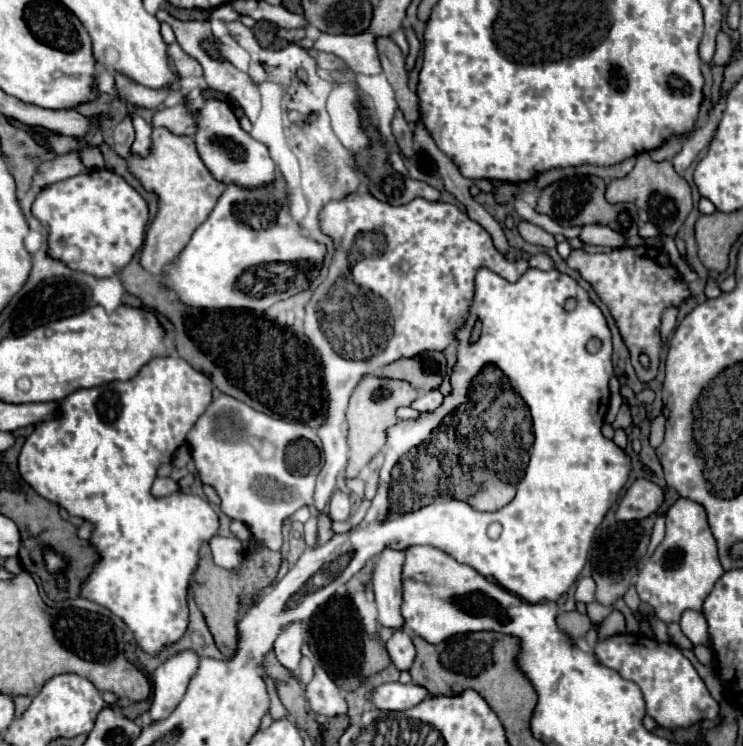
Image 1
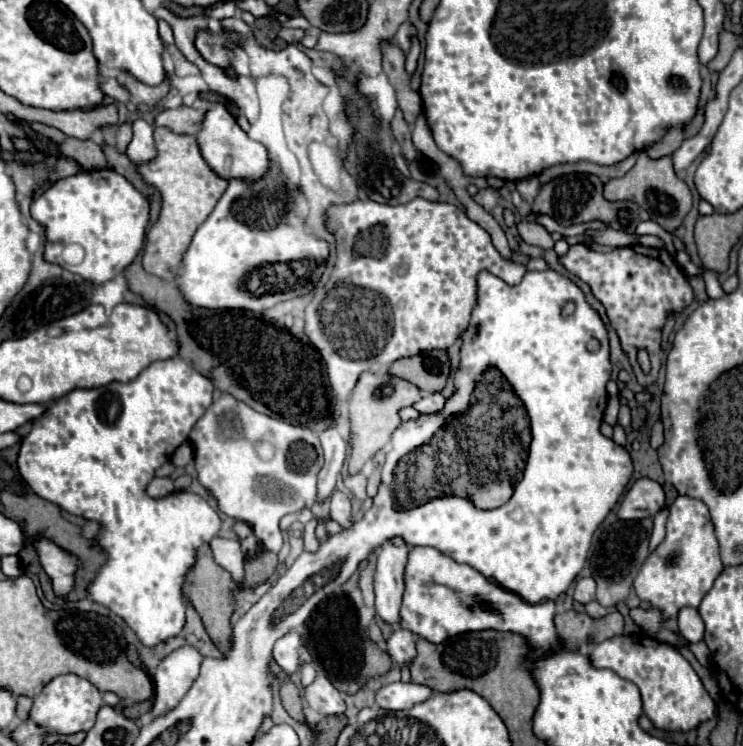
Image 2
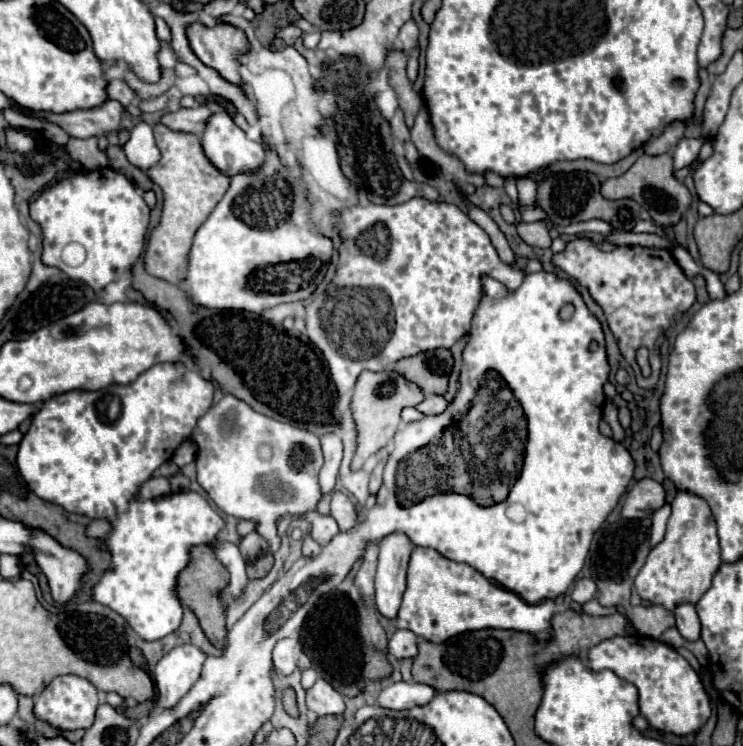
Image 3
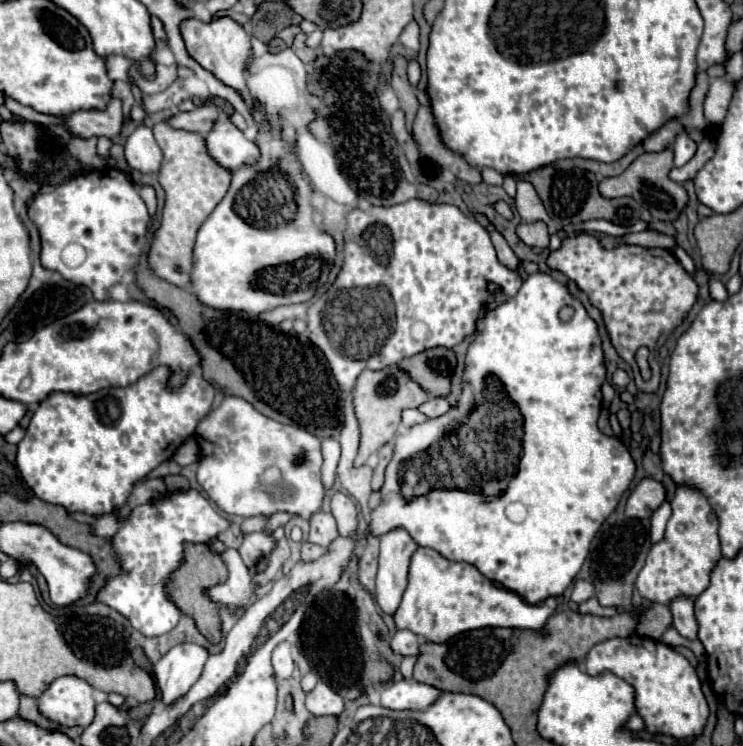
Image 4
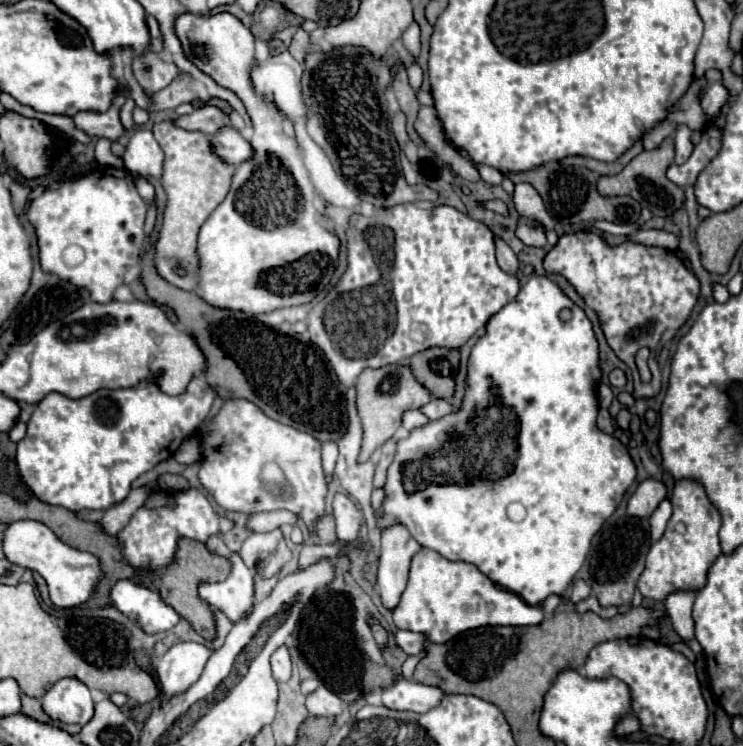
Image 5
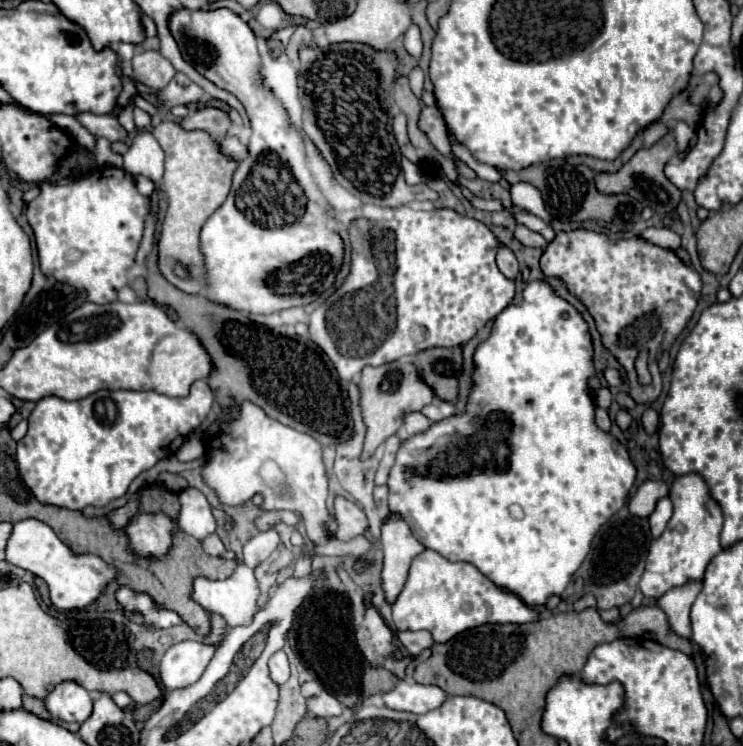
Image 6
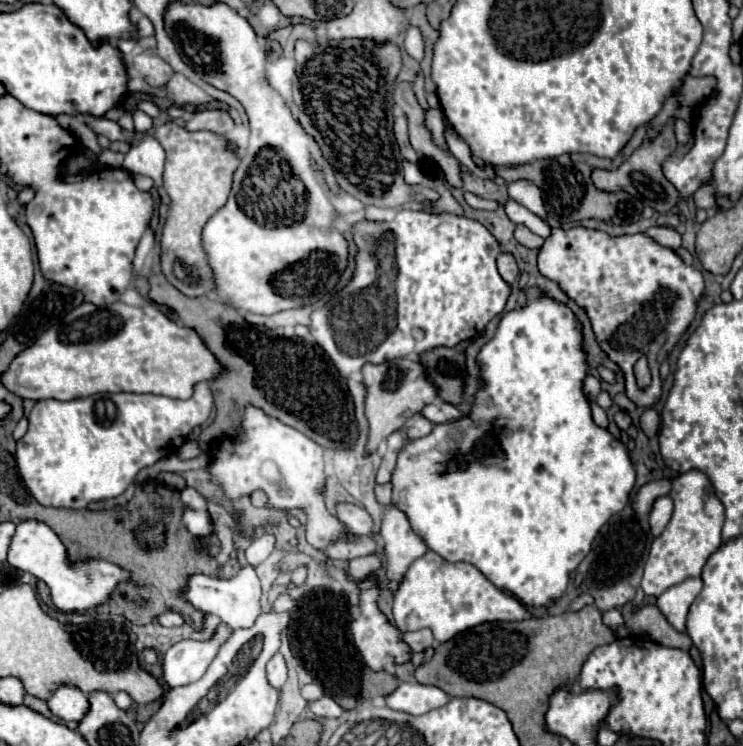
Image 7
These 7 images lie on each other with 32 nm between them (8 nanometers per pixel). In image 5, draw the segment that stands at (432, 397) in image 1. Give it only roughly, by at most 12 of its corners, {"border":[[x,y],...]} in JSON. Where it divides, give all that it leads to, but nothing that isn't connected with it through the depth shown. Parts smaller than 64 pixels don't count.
{"border":[[432,398],[420,408],[430,420],[450,414],[452,406],[442,398]]}

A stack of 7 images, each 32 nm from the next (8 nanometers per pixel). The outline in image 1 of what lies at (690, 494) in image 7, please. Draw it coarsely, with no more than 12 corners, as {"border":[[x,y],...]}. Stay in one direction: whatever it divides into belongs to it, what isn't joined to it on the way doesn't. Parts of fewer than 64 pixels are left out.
{"border":[[700,504],[666,512],[636,578],[656,616],[702,612],[724,574]]}

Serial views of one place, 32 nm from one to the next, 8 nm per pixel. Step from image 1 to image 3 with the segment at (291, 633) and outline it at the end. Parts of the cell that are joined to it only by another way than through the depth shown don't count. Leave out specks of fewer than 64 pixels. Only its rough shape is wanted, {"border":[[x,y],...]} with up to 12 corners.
{"border":[[296,638],[274,646],[274,668],[280,676],[296,670]]}

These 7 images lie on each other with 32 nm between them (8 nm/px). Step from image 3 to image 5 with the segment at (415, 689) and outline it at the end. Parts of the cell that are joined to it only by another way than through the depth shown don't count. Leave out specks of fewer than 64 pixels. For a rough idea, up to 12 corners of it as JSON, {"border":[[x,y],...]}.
{"border":[[398,680],[382,692],[390,710],[428,712],[444,692],[414,680]]}

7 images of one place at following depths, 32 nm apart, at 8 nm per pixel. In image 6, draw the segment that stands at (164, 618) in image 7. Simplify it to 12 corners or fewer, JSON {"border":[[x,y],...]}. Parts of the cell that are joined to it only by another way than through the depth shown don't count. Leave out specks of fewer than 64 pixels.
{"border":[[166,608],[154,610],[148,624],[170,628],[182,622],[176,612]]}

